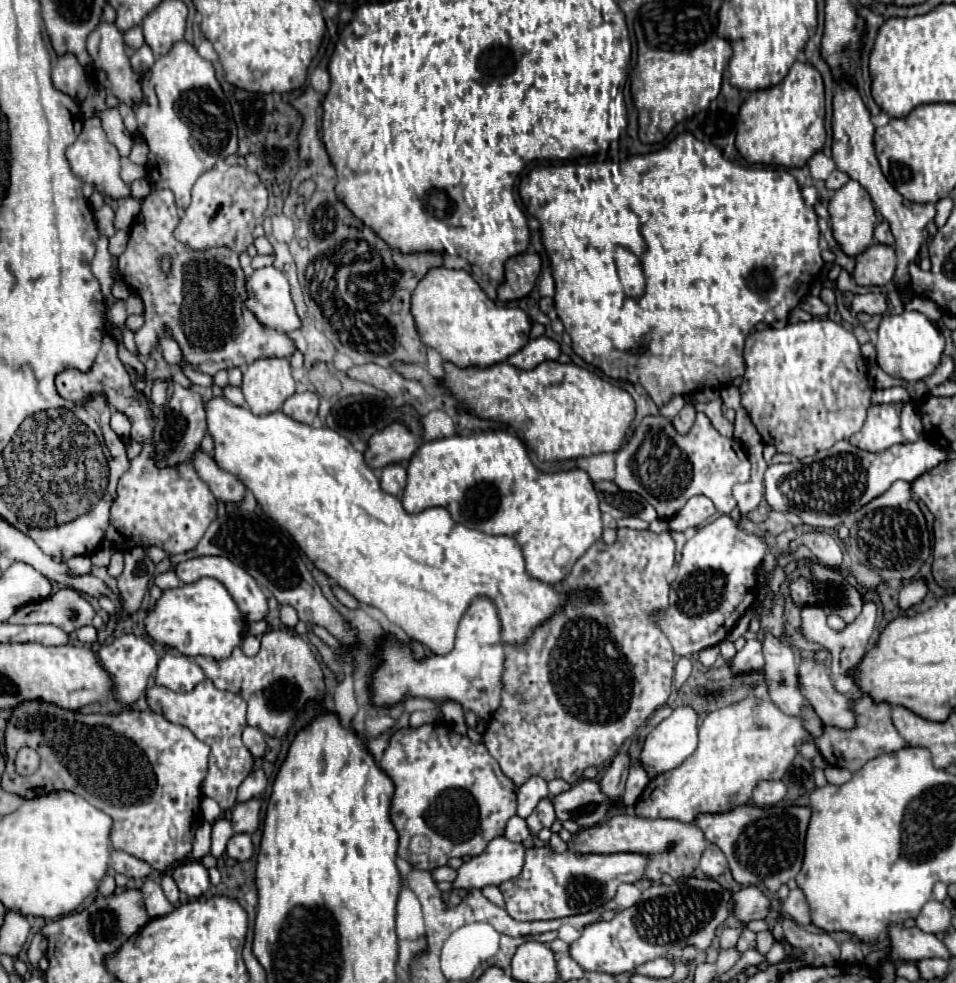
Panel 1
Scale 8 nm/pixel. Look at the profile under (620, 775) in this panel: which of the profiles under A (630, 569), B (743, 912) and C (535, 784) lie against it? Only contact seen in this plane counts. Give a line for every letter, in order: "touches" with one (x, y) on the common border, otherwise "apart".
A: touches (613, 757)
B: apart
C: apart

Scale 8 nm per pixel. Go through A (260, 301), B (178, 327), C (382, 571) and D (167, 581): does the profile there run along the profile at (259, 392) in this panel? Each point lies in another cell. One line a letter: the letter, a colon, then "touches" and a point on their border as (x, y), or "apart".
A: apart
B: touches (265, 357)
C: touches (260, 414)
D: apart

